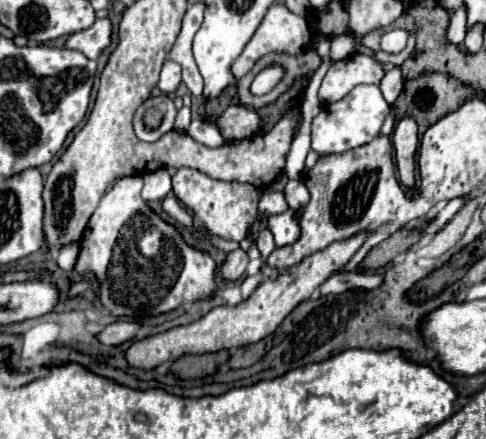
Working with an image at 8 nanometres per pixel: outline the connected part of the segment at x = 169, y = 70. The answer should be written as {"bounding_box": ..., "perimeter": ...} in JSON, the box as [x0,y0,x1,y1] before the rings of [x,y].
{"bounding_box":[158,60,180,94],"perimeter":[[[166,60],[164,62],[164,68],[160,72],[160,82],[158,82],[158,88],[164,92],[164,94],[174,94],[180,86],[180,66],[172,60]]]}

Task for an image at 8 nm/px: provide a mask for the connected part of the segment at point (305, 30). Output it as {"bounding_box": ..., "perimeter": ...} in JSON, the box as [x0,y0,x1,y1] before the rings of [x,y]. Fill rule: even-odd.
{"bounding_box":[232,4,310,78],"perimeter":[[[274,4],[268,8],[264,20],[262,20],[262,28],[256,30],[254,38],[246,44],[244,52],[240,54],[240,58],[232,64],[232,74],[236,78],[242,78],[244,74],[250,72],[250,68],[266,54],[270,52],[284,52],[284,54],[298,54],[300,50],[304,50],[304,46],[310,42],[310,26],[306,22],[304,16],[298,16],[298,14],[292,14],[284,4]]]}

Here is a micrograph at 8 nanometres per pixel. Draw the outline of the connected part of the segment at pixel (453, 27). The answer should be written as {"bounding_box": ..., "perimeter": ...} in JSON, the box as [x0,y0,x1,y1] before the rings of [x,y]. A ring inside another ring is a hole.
{"bounding_box":[448,4,468,44],"perimeter":[[[464,4],[450,12],[448,40],[452,40],[454,44],[460,44],[464,40],[464,36],[466,36],[466,16],[468,16],[468,10],[466,10]]]}

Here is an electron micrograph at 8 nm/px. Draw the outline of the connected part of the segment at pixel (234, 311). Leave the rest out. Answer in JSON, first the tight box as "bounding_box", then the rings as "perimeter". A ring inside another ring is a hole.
{"bounding_box":[126,230,370,370],"perimeter":[[[362,230],[346,240],[338,240],[332,242],[328,248],[314,252],[310,256],[306,256],[296,268],[290,270],[282,270],[278,276],[264,280],[246,302],[240,302],[236,306],[216,306],[212,308],[206,316],[202,316],[200,320],[188,324],[188,326],[178,326],[172,330],[166,330],[162,334],[156,336],[148,336],[140,342],[134,342],[128,352],[126,352],[126,360],[128,364],[142,368],[142,370],[150,370],[156,368],[168,360],[176,360],[184,354],[206,354],[206,352],[218,352],[218,350],[230,350],[236,346],[246,346],[246,344],[254,344],[258,340],[262,340],[264,336],[272,334],[282,320],[304,300],[308,300],[312,296],[312,292],[336,270],[344,268],[348,264],[348,260],[354,256],[354,252],[366,242],[370,232]]]}

